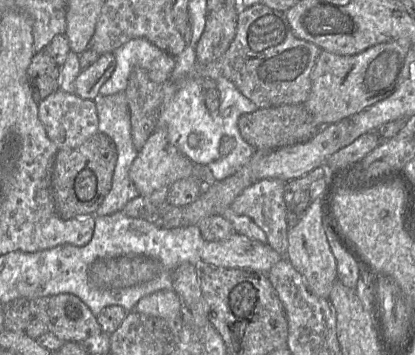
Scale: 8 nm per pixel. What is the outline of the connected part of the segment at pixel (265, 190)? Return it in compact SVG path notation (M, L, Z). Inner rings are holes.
M262 179L246 188L231 204L231 209L239 215L249 217L267 237L267 244L281 256L288 249L288 225L286 219L286 202L284 187L286 181L281 179Z

